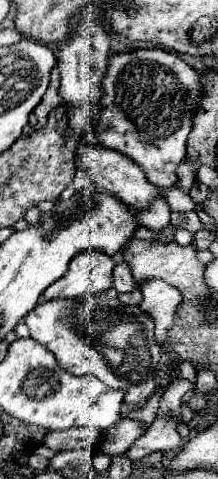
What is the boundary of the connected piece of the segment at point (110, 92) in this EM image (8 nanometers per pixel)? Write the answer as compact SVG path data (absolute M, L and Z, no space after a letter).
M137 48L115 54L109 58L101 96L103 118L109 122L109 128L97 130L97 140L139 164L151 184L171 188L177 182L175 168L185 158L185 144L199 100L199 74L173 52Z

